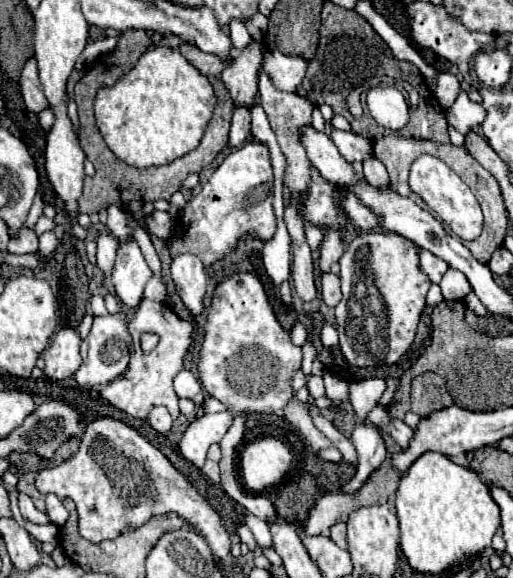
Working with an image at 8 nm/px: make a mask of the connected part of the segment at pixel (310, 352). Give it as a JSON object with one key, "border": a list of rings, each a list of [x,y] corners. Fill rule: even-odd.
{"border":[[[307,341],[302,346],[303,360],[301,370],[306,375],[306,383],[308,382],[312,370],[314,359],[317,357],[317,351],[311,341]]]}

